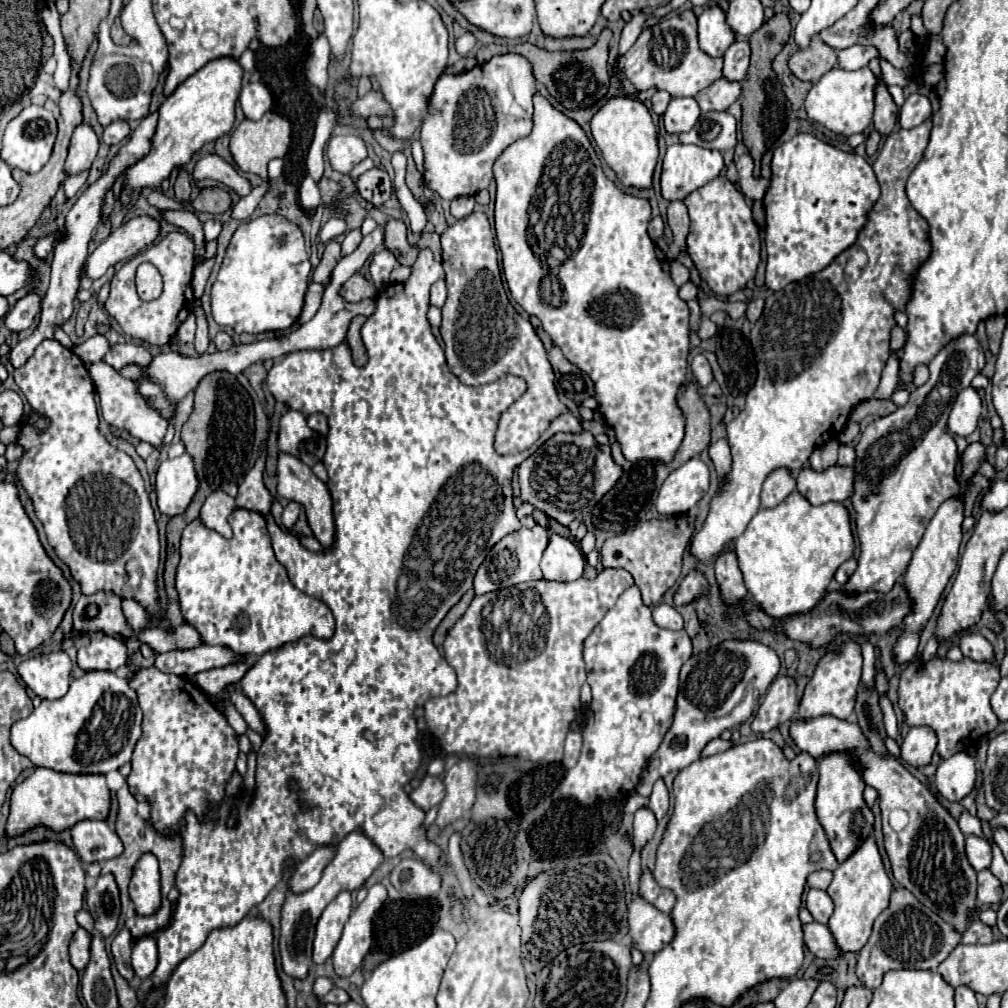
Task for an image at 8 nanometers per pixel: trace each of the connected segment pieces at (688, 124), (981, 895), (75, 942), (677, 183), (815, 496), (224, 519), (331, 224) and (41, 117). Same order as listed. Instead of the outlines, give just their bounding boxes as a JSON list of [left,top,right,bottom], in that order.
[[662,97,700,135],[978,869,1002,905],[70,929,92,971],[660,143,724,201],[798,465,852,505],[200,491,236,539],[320,218,347,244],[2,105,56,173]]

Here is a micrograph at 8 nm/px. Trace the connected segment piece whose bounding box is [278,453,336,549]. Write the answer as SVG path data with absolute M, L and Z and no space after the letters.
M280 453L278 457L278 495L292 499L292 501L300 501L306 509L306 517L308 517L308 525L314 531L314 537L326 547L332 549L332 543L336 541L336 525L334 525L334 513L332 513L332 497L326 489L326 485L312 473L312 469L308 465L304 465L300 459Z

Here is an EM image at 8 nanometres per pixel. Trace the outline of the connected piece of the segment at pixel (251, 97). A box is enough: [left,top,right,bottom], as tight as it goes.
[238,83,272,121]

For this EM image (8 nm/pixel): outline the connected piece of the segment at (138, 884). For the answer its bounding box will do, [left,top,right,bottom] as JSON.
[130,853,160,915]

